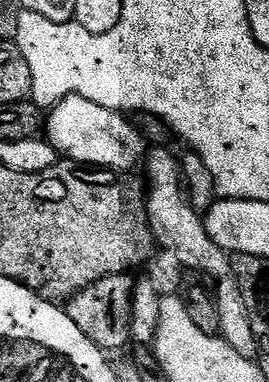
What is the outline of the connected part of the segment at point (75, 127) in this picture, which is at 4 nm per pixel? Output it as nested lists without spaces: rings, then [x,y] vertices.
[[[66,96],[53,108],[49,109],[44,120],[44,136],[50,141],[50,145],[58,151],[59,157],[73,160],[75,164],[89,166],[99,170],[109,170],[119,174],[129,173],[143,163],[148,151],[146,139],[138,131],[133,123],[130,124],[125,115],[120,112],[113,112],[104,106],[96,106],[96,102],[88,102],[88,98],[79,96]]]

